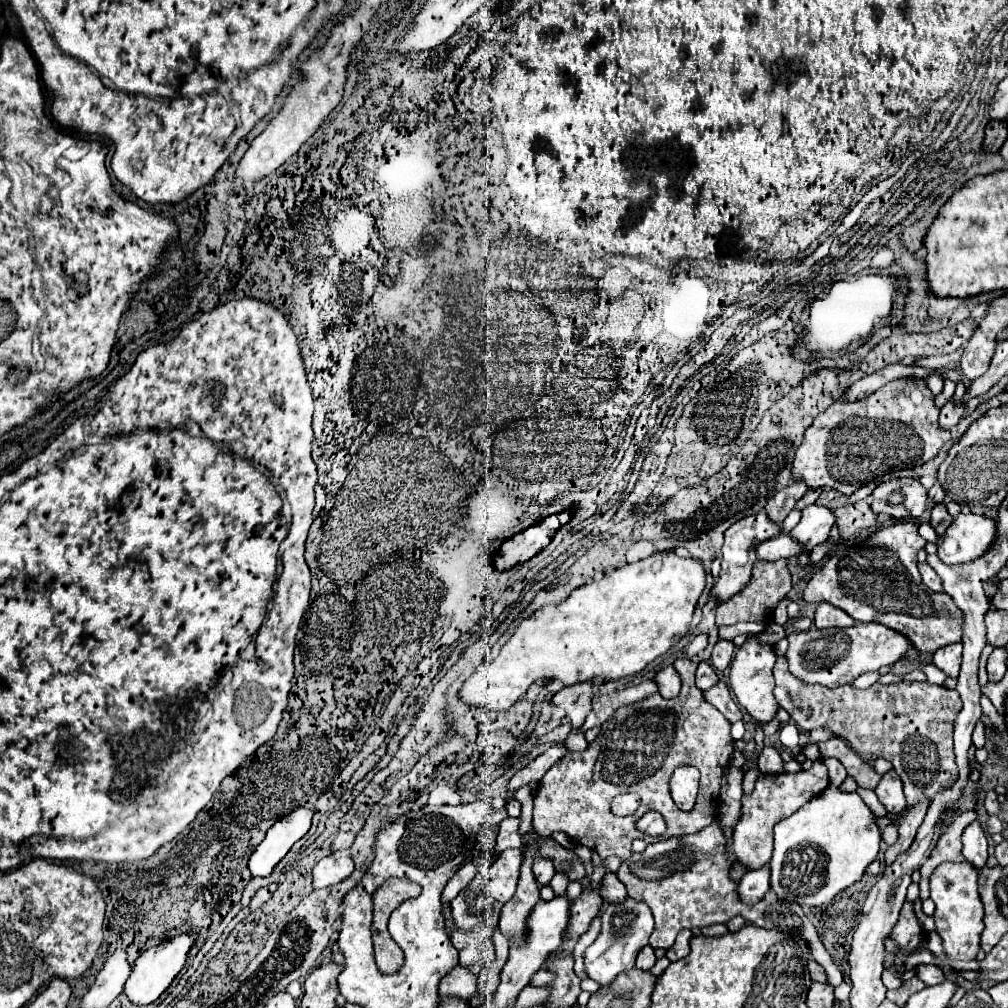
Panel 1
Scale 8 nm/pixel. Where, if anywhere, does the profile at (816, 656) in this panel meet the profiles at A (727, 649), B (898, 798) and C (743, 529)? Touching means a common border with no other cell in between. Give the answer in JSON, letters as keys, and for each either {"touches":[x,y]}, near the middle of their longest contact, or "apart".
{"A":"apart","B":"apart","C":"apart"}

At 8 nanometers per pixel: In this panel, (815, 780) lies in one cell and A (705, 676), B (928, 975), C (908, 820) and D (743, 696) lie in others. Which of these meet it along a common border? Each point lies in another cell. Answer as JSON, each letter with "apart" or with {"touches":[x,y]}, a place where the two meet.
{"A":"apart","B":"apart","C":"apart","D":"apart"}

